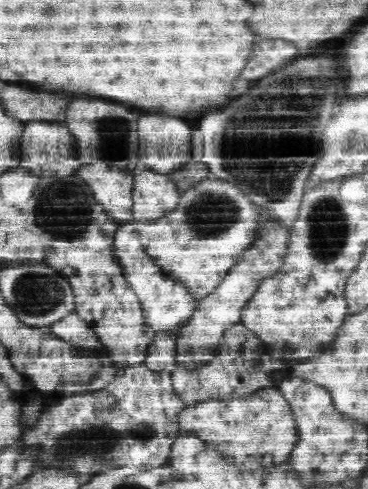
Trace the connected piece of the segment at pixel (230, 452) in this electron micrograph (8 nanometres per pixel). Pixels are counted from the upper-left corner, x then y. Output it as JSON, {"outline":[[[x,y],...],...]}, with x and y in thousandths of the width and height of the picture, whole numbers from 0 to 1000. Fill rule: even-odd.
{"outline":[[[712,793],[671,812],[611,812],[611,816],[541,818],[503,830],[481,845],[481,892],[535,892],[573,920],[590,924],[601,941],[655,963],[693,963],[739,957],[780,945],[785,926],[810,902],[802,859],[791,834],[753,793]]]}

